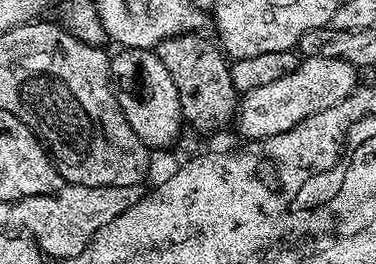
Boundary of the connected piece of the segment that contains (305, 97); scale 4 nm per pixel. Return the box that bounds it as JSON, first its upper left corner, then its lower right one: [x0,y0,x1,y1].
[234,58,358,141]

